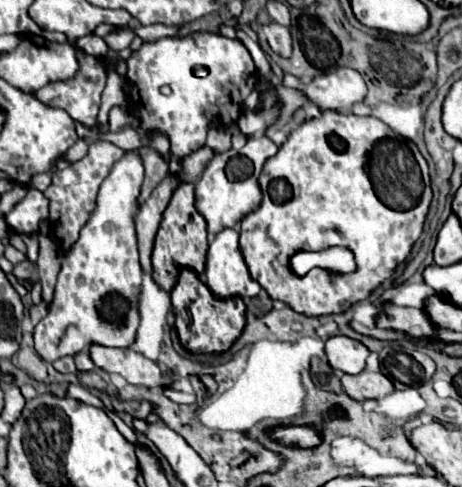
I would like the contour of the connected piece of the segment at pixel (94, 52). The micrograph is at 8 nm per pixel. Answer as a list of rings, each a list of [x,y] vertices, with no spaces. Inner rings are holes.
[[[84,35],[84,37],[78,37],[74,41],[76,47],[80,47],[84,53],[92,55],[92,57],[98,57],[98,59],[104,59],[108,55],[108,45],[104,43],[102,37],[96,37],[96,35]]]

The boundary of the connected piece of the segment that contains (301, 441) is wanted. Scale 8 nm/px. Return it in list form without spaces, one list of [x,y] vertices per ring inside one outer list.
[[[276,427],[274,439],[278,439],[284,445],[298,445],[298,447],[316,447],[320,443],[320,437],[312,427]]]

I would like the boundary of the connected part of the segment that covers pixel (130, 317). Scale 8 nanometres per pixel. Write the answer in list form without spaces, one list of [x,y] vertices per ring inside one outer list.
[[[140,147],[126,151],[124,157],[114,163],[114,167],[110,169],[110,175],[104,179],[98,191],[96,209],[92,211],[88,223],[82,227],[78,241],[64,253],[62,269],[58,273],[54,299],[48,307],[48,315],[40,319],[40,323],[34,327],[34,349],[48,363],[54,363],[56,359],[66,355],[76,355],[90,345],[124,349],[124,347],[130,347],[136,339],[136,331],[140,325],[138,297],[142,289],[142,265],[140,265],[140,253],[138,253],[138,235],[136,235],[134,215],[138,211],[138,197],[140,197],[140,187],[144,181],[144,163],[138,151]]]

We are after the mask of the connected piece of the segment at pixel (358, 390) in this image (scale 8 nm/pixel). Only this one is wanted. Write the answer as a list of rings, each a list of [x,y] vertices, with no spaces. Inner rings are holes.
[[[362,371],[358,375],[342,375],[342,387],[356,401],[382,399],[394,391],[394,385],[388,377],[372,371]]]

